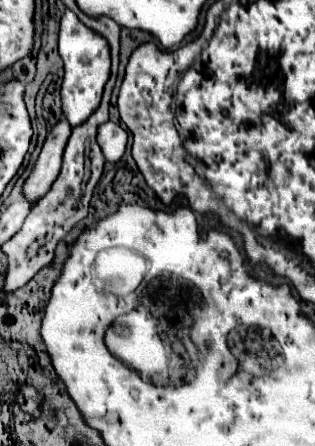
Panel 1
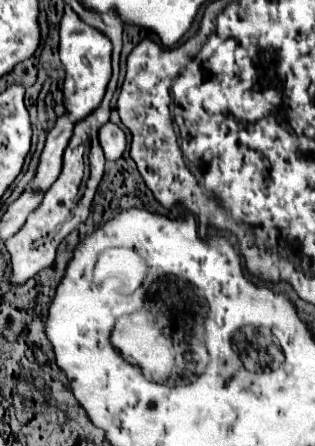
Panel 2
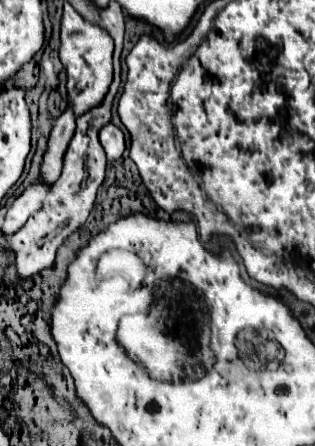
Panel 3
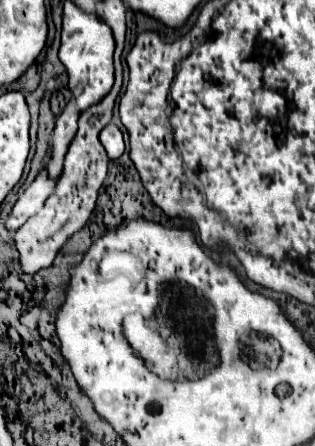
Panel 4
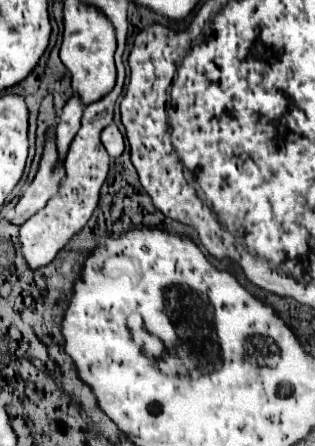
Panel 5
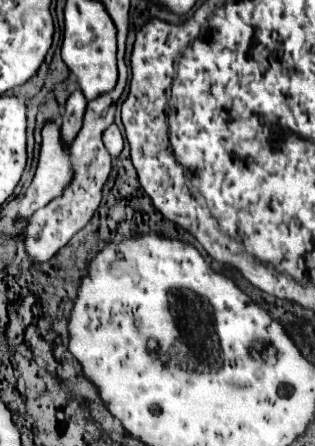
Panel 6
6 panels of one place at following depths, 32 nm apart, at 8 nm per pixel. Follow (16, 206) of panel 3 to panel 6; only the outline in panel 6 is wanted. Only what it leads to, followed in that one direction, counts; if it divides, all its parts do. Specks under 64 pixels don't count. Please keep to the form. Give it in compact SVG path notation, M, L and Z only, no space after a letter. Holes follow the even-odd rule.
M46 120L44 126L42 126L42 146L40 146L38 168L36 168L36 174L34 174L32 184L28 186L24 198L20 200L18 214L20 214L20 216L32 216L38 208L42 208L42 206L48 204L50 200L58 198L60 192L64 192L64 188L68 186L68 182L72 182L70 144L64 144L64 140L60 140L60 122L56 122L56 120Z

